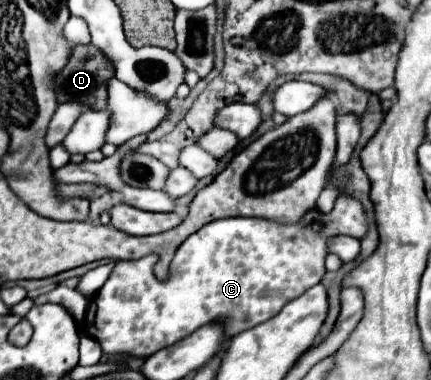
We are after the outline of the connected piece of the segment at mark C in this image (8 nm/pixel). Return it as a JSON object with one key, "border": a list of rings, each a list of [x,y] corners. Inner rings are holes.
{"border":[[[339,195],[337,201],[335,201],[333,211],[327,213],[327,215],[321,215],[317,209],[311,209],[311,211],[309,211],[299,223],[295,223],[293,227],[277,225],[277,223],[273,223],[273,221],[257,219],[257,217],[227,217],[227,219],[221,219],[221,221],[211,221],[209,225],[201,227],[197,233],[189,235],[189,237],[181,243],[181,247],[177,249],[177,253],[175,253],[175,257],[173,257],[173,263],[171,263],[171,269],[169,269],[169,277],[167,277],[165,281],[159,281],[159,279],[155,277],[155,273],[153,273],[153,265],[155,265],[155,261],[157,261],[155,255],[143,257],[143,259],[139,259],[139,261],[115,261],[115,267],[113,267],[109,279],[105,281],[105,285],[103,285],[103,287],[91,297],[91,301],[89,301],[89,307],[87,307],[85,319],[83,319],[83,331],[85,331],[89,337],[97,339],[97,341],[101,343],[103,353],[107,353],[107,355],[129,353],[129,355],[149,357],[149,355],[153,355],[153,353],[157,353],[157,351],[161,351],[161,349],[165,349],[165,347],[177,343],[179,339],[183,339],[185,335],[193,333],[193,331],[195,331],[197,327],[201,327],[201,325],[207,325],[207,323],[211,323],[211,321],[223,321],[223,323],[225,323],[225,333],[227,333],[227,341],[225,341],[225,347],[227,347],[227,345],[229,345],[229,339],[231,339],[233,335],[237,335],[237,333],[241,333],[241,331],[245,331],[245,329],[249,329],[249,327],[253,327],[253,325],[259,325],[259,323],[271,319],[273,315],[277,315],[277,313],[283,309],[285,303],[289,303],[291,299],[299,297],[299,295],[305,293],[309,287],[313,287],[313,285],[317,285],[317,283],[321,281],[321,277],[323,277],[323,273],[325,273],[325,255],[329,253],[329,251],[327,251],[327,239],[329,239],[329,237],[333,237],[333,235],[351,235],[351,237],[361,239],[365,233],[367,233],[367,217],[365,217],[365,213],[363,213],[363,207],[361,207],[361,203],[359,203],[357,199],[353,199],[353,197],[349,197],[349,195]]]}

